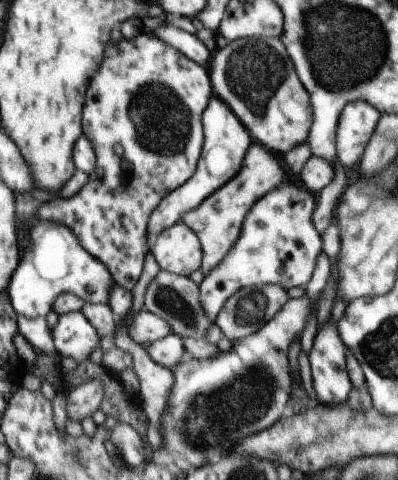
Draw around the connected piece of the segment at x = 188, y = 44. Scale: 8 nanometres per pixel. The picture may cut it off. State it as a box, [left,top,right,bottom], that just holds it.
[152,24,212,64]

